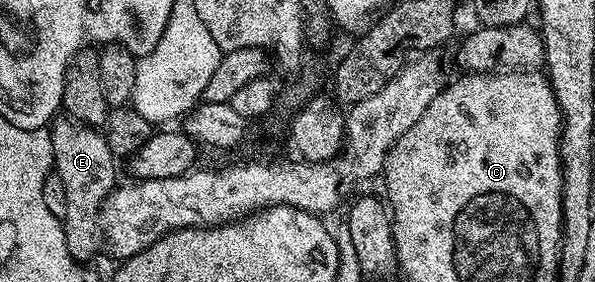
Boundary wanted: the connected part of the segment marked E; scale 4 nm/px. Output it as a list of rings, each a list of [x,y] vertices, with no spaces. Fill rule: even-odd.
[[[48,127],[53,149],[53,170],[63,180],[63,192],[67,196],[67,212],[63,219],[67,252],[71,252],[73,261],[88,263],[88,258],[99,250],[101,236],[101,209],[107,196],[118,185],[117,164],[104,133],[95,128],[93,138],[57,138],[57,130]]]

